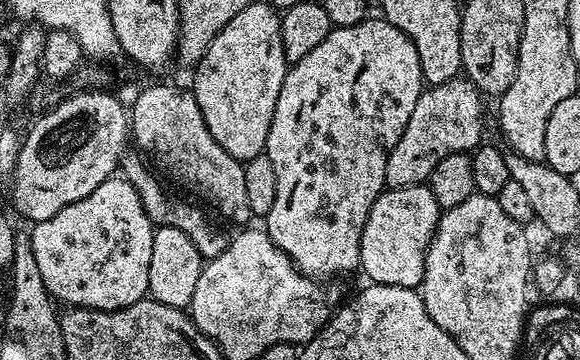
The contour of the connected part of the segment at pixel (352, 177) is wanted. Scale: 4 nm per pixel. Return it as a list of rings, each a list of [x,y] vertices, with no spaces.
[[[369,16],[363,22],[354,24],[350,28],[342,28],[337,26],[326,36],[326,40],[322,40],[322,44],[318,44],[318,48],[314,48],[314,52],[306,52],[306,56],[302,56],[302,60],[291,63],[288,67],[288,75],[284,78],[282,84],[282,92],[278,92],[278,104],[274,108],[274,120],[270,120],[270,132],[268,139],[264,145],[270,164],[274,164],[274,173],[278,175],[278,196],[274,196],[274,208],[270,208],[270,212],[266,215],[266,229],[270,240],[274,240],[274,244],[278,244],[278,248],[282,248],[282,252],[286,252],[289,258],[296,263],[296,267],[300,269],[300,273],[308,278],[317,280],[325,280],[324,278],[336,278],[339,274],[348,274],[351,270],[354,272],[360,270],[360,245],[362,244],[362,228],[366,228],[366,216],[370,216],[370,208],[374,204],[374,200],[378,200],[378,196],[383,194],[386,187],[386,160],[390,156],[390,152],[394,148],[394,144],[398,144],[398,140],[402,140],[402,132],[406,132],[406,123],[409,122],[411,114],[414,112],[414,104],[418,104],[418,96],[421,90],[425,89],[426,83],[422,76],[422,68],[418,64],[418,52],[414,48],[412,41],[398,28],[394,28],[394,24],[390,24],[383,17]]]

